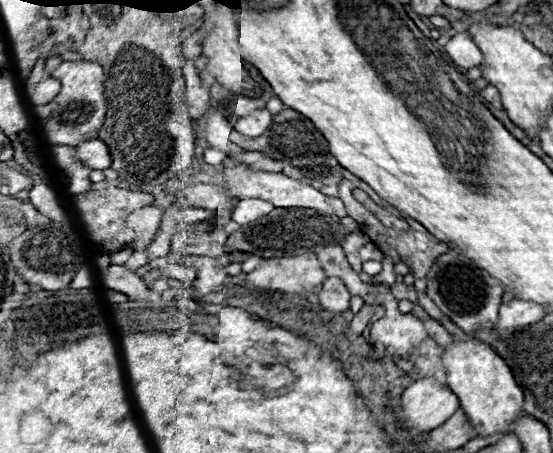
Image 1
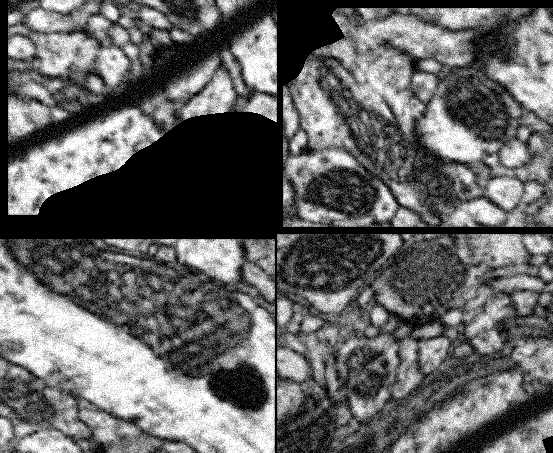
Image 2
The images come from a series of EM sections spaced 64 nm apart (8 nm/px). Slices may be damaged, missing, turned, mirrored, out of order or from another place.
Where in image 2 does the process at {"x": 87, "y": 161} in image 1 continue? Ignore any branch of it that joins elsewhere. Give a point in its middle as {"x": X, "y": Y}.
{"x": 405, "y": 220}

